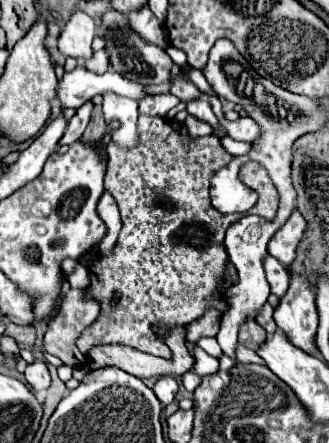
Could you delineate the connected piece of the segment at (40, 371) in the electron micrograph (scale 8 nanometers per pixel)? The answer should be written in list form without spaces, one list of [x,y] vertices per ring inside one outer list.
[[[36,360],[36,362],[28,364],[24,376],[26,376],[28,384],[32,386],[32,390],[46,390],[50,386],[48,362],[44,362],[44,360]]]

